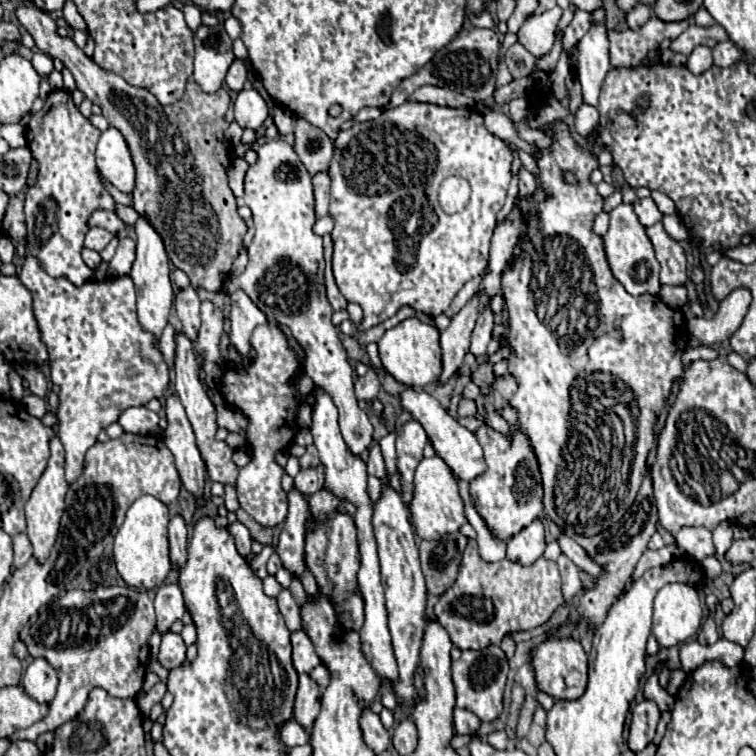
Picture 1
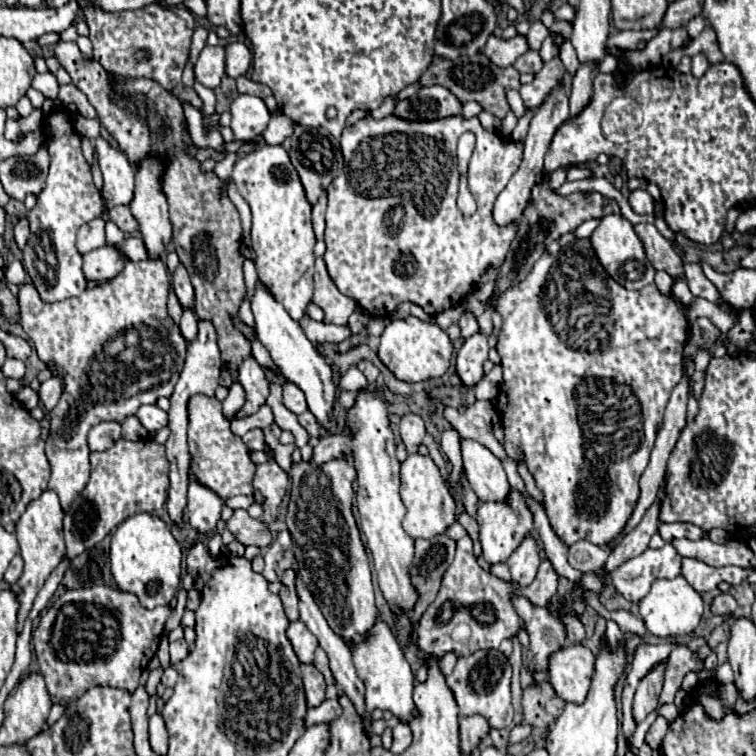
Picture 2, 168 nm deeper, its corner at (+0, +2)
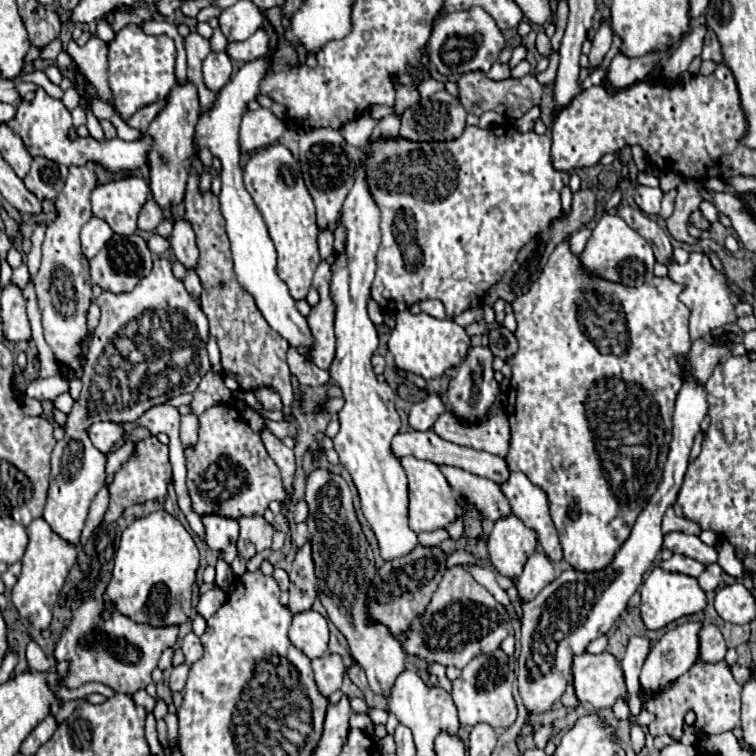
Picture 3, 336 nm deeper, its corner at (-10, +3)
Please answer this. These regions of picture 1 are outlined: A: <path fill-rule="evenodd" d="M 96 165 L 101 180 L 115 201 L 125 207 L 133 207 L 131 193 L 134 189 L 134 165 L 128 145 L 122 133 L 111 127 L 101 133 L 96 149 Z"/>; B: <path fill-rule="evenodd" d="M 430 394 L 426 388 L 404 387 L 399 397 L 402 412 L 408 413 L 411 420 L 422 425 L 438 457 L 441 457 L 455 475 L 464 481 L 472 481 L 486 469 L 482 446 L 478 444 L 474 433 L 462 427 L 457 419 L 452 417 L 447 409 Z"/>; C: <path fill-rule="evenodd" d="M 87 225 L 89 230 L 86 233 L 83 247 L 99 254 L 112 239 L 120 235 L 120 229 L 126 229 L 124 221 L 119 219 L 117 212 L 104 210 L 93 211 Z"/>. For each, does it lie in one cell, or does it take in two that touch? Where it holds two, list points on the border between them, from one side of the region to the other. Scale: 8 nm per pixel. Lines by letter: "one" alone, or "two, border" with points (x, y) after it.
A: two, border (101, 176), (115, 187), (130, 195)
B: one
C: two, border (89, 228), (98, 226), (110, 230), (117, 235)

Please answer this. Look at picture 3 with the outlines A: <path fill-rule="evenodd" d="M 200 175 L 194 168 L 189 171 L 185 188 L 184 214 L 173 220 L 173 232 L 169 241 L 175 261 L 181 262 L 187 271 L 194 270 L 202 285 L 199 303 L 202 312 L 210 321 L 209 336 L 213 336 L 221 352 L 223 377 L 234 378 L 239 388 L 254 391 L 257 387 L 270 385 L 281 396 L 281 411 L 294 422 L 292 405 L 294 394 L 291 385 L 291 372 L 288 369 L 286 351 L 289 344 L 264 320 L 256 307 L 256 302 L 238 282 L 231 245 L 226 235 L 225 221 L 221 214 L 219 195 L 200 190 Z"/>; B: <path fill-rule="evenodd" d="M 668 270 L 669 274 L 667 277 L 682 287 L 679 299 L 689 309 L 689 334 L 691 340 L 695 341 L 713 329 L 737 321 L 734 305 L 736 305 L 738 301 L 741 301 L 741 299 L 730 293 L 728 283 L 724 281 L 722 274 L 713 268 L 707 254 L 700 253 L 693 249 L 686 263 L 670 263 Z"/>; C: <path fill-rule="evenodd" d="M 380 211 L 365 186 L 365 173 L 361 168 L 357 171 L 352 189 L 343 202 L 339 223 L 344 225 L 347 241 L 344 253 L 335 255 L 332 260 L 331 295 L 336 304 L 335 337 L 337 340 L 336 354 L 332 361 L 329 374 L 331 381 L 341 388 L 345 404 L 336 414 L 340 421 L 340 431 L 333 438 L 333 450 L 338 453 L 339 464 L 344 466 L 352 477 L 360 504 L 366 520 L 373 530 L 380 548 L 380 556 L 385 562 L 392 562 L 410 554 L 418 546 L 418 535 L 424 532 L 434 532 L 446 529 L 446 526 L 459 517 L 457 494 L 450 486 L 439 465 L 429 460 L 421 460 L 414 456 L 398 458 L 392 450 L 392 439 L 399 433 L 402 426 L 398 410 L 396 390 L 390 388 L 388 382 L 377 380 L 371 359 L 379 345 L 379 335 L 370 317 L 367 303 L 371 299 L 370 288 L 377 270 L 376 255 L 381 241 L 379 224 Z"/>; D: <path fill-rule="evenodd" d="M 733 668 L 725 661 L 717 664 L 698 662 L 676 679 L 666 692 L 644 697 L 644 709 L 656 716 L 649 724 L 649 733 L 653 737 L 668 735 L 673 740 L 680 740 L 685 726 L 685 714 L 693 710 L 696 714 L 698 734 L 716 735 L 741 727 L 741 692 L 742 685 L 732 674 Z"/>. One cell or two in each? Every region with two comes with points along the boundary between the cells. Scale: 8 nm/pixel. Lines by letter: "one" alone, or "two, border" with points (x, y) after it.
A: two, border (181, 218), (191, 227), (199, 253), (195, 270)
B: one
C: two, border (401, 459), (401, 465), (405, 471), (408, 484), (408, 524), (418, 534)
D: one

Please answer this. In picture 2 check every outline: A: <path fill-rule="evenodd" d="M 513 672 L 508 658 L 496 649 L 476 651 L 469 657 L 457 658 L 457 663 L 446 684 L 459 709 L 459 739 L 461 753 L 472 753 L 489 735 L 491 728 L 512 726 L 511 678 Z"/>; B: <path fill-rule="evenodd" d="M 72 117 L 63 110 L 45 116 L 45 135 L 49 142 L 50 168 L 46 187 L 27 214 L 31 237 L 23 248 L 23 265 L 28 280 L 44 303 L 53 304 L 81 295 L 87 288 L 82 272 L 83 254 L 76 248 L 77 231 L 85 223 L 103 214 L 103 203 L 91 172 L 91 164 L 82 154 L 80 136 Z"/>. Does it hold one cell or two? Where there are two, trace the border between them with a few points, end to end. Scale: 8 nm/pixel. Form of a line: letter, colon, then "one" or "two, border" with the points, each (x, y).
A: two, border (459, 716), (479, 714), (491, 727)
B: one

